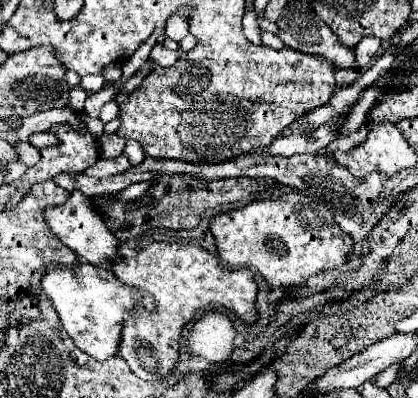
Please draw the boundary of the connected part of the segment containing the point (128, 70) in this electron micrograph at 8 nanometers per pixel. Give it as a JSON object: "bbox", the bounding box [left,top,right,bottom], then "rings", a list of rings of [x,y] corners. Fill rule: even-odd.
{"bbox":[122,29,164,79],"rings":[[[156,29],[154,33],[151,35],[150,39],[122,65],[122,77],[124,79],[130,79],[138,69],[140,69],[140,65],[148,59],[148,55],[150,55],[150,51],[152,51],[152,47],[156,45],[158,41],[158,37],[164,33],[164,29]]]}

